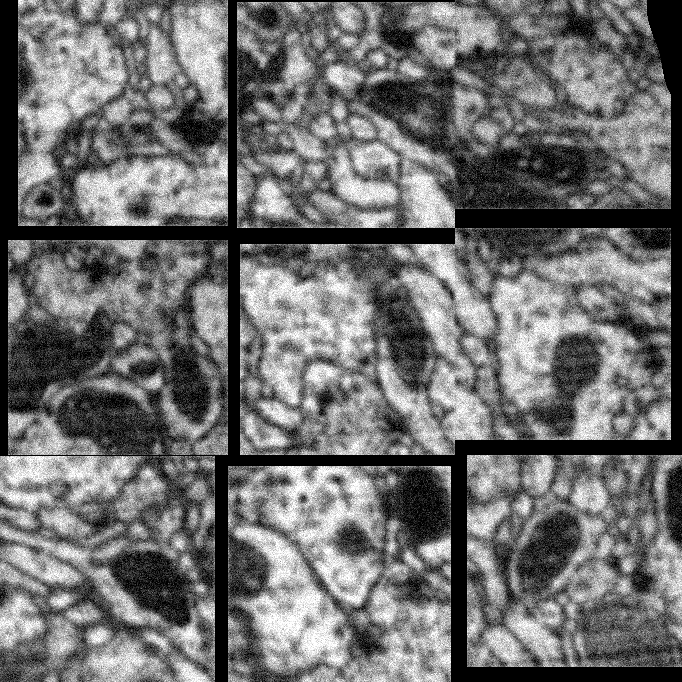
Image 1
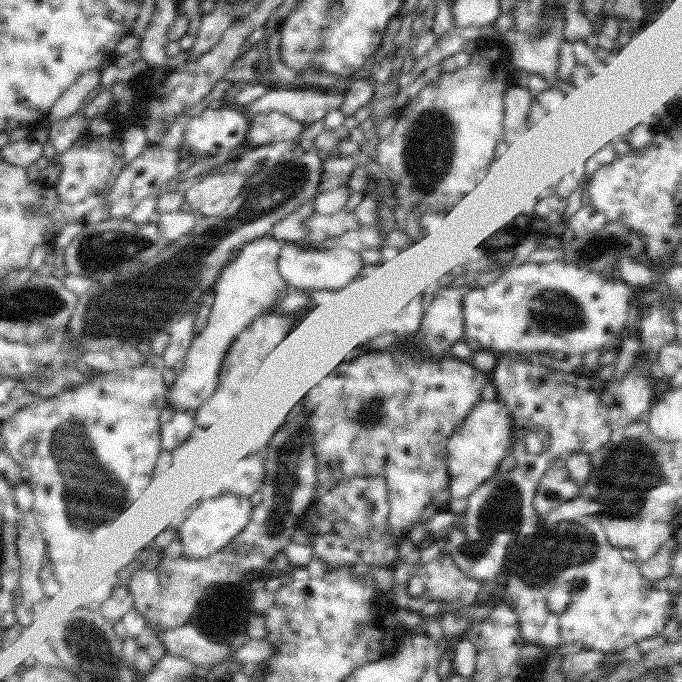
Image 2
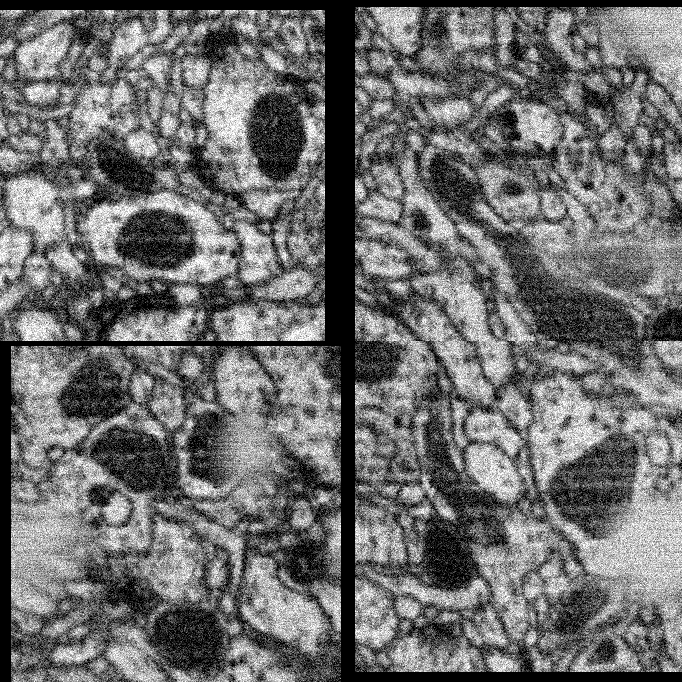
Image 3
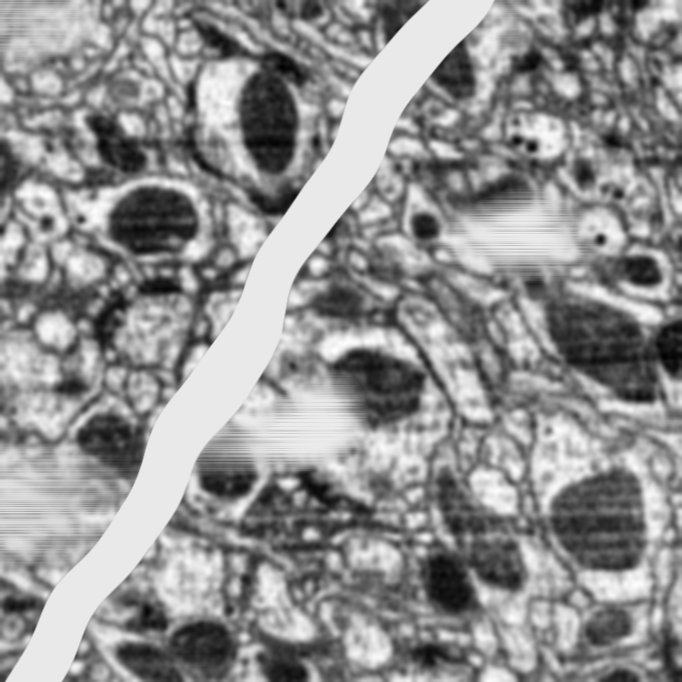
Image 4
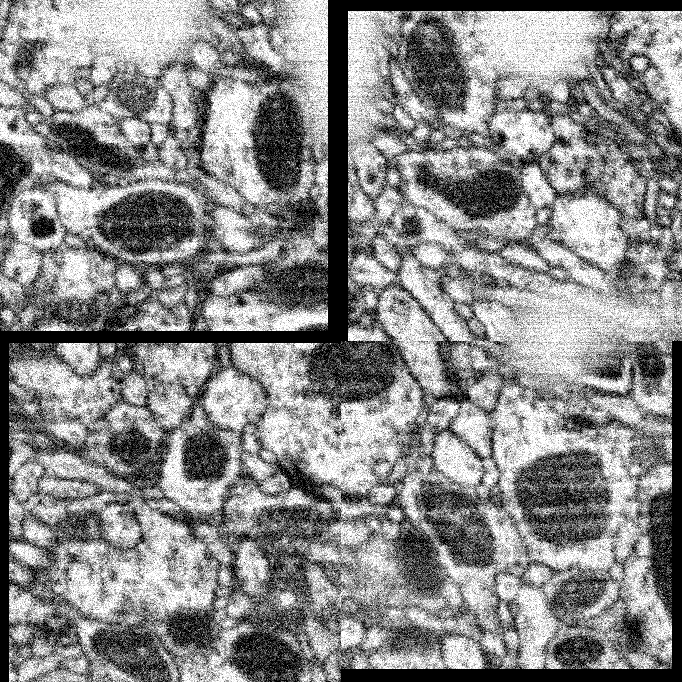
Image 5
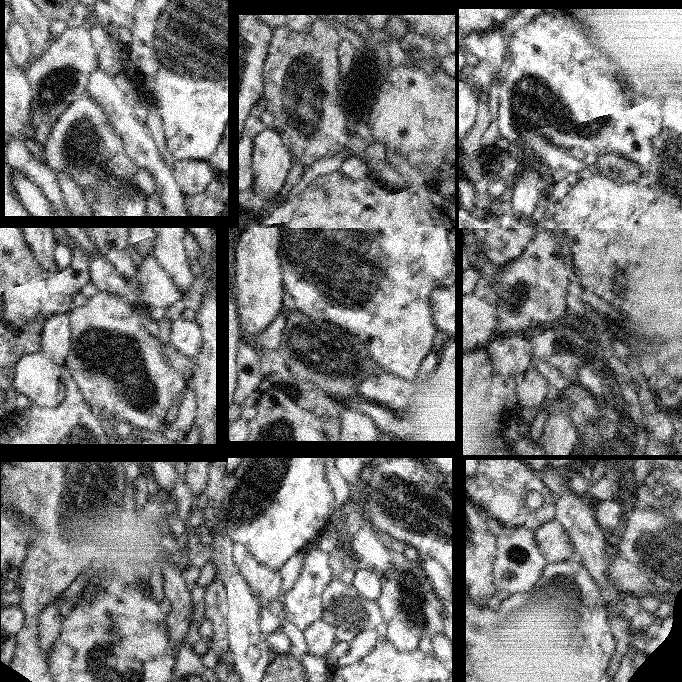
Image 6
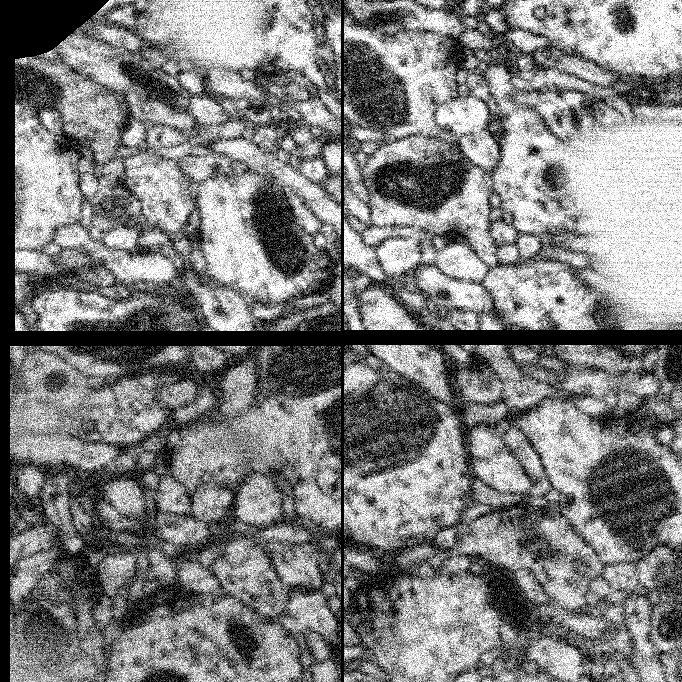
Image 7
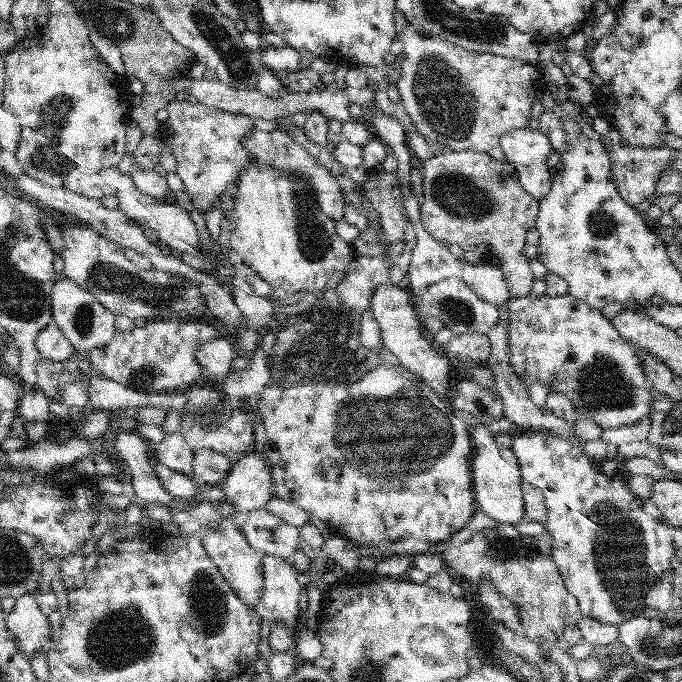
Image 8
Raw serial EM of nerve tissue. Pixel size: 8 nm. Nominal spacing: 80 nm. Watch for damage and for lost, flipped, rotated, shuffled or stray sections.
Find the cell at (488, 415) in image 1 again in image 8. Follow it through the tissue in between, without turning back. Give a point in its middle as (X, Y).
(497, 477)

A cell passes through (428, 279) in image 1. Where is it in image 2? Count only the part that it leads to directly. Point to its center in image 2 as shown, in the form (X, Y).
(236, 381)

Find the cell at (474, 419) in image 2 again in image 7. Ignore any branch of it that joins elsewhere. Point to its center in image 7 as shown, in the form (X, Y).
(259, 503)

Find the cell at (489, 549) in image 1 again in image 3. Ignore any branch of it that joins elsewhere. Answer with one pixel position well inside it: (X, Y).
(487, 618)

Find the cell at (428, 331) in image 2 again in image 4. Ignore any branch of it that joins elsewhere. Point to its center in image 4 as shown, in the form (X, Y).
(250, 235)

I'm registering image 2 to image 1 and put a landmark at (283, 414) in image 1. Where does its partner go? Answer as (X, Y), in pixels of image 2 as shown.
(415, 523)

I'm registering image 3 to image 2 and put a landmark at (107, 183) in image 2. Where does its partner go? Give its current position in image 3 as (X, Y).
(628, 195)

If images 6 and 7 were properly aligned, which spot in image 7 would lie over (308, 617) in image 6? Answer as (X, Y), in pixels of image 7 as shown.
(137, 170)

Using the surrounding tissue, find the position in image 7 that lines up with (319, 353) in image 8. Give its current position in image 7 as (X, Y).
(294, 371)

